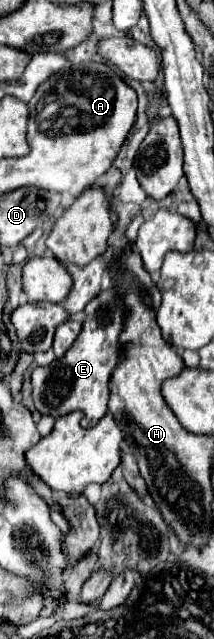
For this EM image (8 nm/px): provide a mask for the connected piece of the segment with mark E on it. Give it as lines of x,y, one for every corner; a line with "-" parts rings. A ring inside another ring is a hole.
113,289
99,293
85,307
85,321
79,339
71,345
71,351
63,359
55,359
45,367
31,371
33,405
41,415
61,417
73,411
83,411
81,427
93,427
105,413
109,401
109,379
119,363
119,333
123,331
123,301

